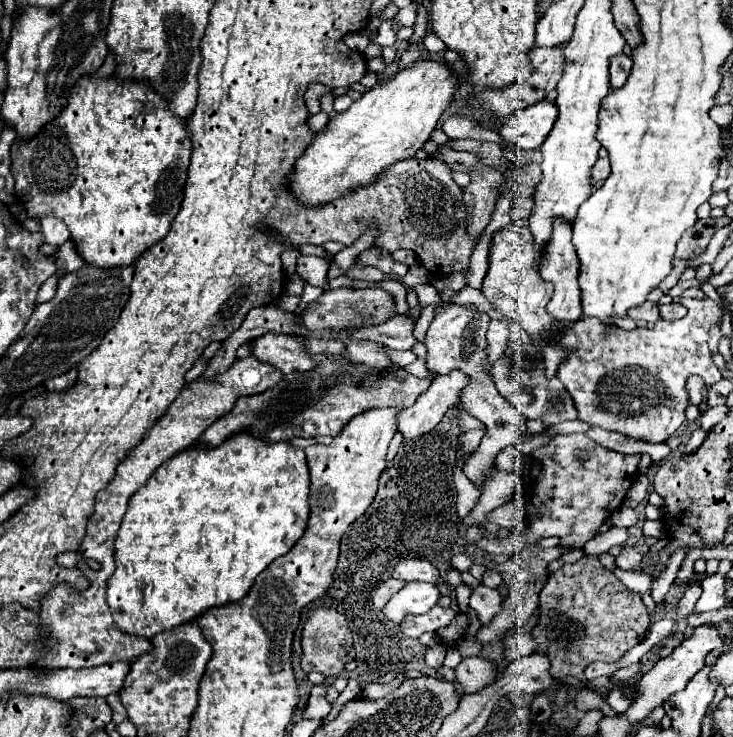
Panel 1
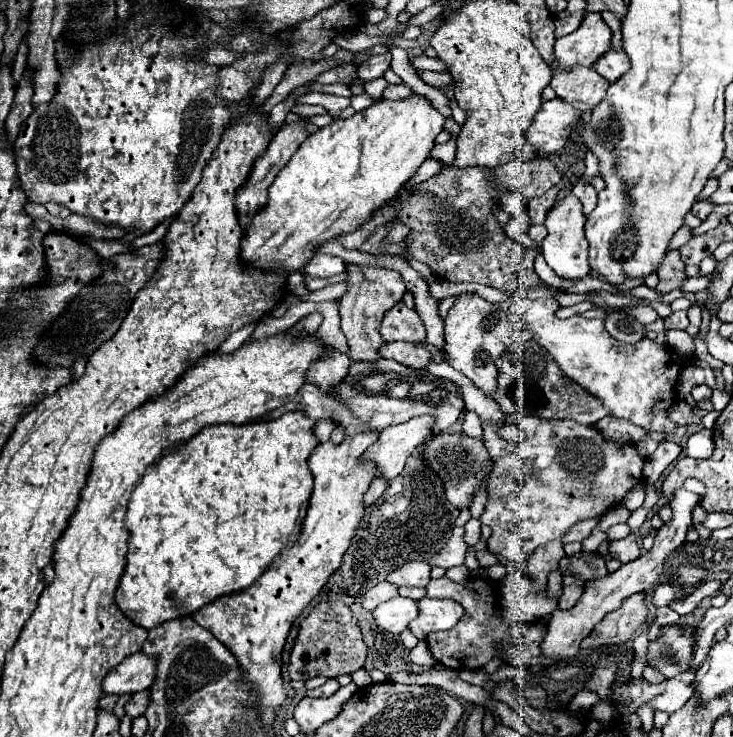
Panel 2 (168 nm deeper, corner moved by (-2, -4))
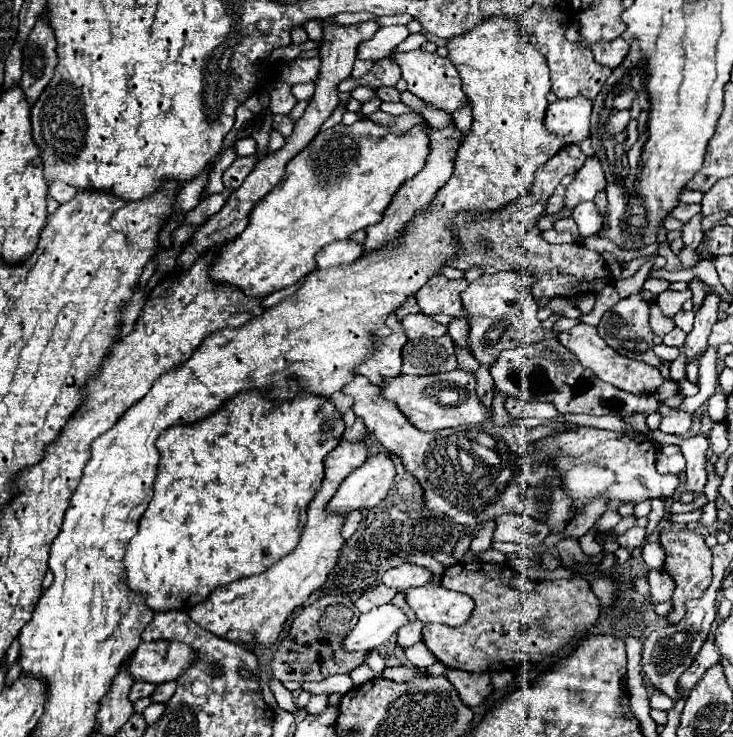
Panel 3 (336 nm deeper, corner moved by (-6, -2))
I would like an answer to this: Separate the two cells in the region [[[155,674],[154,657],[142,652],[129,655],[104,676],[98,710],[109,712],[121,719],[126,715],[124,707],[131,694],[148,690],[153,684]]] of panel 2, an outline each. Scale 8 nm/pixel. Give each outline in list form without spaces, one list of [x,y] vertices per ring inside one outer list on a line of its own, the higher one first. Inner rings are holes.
[[[142,652],[134,653],[104,676],[102,694],[126,695],[148,690],[155,674],[155,658]]]
[[[102,694],[98,702],[98,710],[109,712],[112,715],[116,715],[116,718],[121,719],[125,713],[125,704],[127,700],[131,698],[131,694],[126,695],[105,695]]]

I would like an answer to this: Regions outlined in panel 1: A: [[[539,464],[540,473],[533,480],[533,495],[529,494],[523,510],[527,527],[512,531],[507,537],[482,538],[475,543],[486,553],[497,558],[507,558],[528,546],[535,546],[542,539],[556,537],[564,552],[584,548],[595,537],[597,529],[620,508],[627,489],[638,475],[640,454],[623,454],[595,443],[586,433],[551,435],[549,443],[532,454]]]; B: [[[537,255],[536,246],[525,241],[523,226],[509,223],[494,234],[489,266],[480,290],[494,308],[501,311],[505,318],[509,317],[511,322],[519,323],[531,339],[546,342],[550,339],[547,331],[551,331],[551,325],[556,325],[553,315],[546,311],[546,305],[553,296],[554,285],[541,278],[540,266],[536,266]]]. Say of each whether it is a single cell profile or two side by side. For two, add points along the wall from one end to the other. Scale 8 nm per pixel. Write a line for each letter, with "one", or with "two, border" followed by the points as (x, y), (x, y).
A: one
B: one

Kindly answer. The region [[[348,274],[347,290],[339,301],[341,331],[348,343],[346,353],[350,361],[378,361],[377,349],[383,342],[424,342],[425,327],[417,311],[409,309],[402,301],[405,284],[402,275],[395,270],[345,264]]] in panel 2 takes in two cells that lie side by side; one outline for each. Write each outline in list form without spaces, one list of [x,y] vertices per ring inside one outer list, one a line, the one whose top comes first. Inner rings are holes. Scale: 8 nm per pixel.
[[[349,263],[345,264],[345,271],[348,274],[348,287],[339,301],[339,316],[341,331],[348,343],[346,354],[350,361],[378,361],[381,357],[377,354],[377,349],[383,345],[383,339],[378,331],[380,319],[383,319],[385,311],[402,300],[406,290],[402,275],[395,270],[360,268]]]
[[[402,300],[385,311],[378,331],[383,342],[424,342],[426,337],[419,314],[413,308],[409,309]]]

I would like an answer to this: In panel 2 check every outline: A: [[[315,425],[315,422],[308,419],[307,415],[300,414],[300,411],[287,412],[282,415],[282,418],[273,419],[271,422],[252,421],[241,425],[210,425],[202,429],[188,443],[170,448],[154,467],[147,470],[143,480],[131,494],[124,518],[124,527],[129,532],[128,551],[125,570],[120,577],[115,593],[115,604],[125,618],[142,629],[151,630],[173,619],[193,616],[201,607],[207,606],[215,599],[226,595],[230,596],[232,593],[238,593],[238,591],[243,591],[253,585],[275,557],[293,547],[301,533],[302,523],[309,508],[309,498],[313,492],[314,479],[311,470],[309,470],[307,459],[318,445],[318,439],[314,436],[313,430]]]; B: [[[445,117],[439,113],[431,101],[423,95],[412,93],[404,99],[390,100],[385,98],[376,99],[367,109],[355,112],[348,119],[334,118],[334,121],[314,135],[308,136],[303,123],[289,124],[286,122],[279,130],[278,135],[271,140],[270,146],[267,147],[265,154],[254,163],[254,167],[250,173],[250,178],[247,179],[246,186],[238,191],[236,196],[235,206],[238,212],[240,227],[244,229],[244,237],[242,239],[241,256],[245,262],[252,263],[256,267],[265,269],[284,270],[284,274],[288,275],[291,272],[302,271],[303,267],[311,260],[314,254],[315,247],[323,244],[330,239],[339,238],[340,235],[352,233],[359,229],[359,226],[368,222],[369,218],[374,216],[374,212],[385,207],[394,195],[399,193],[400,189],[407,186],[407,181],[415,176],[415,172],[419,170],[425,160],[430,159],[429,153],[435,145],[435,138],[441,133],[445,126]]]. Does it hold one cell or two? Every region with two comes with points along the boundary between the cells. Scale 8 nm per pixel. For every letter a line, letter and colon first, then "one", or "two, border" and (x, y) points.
A: one
B: two, border (307, 135), (274, 177), (267, 189), (267, 200), (262, 209), (244, 230)

